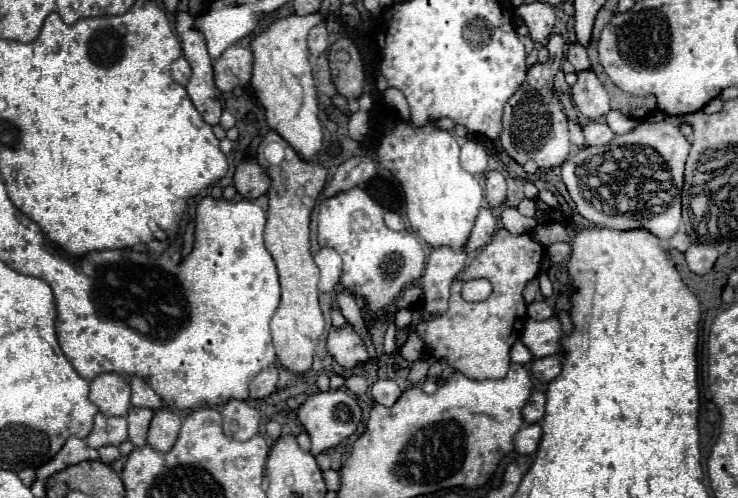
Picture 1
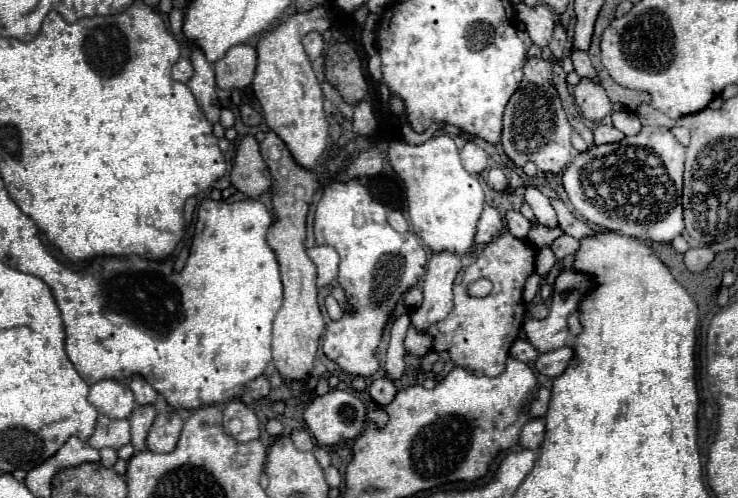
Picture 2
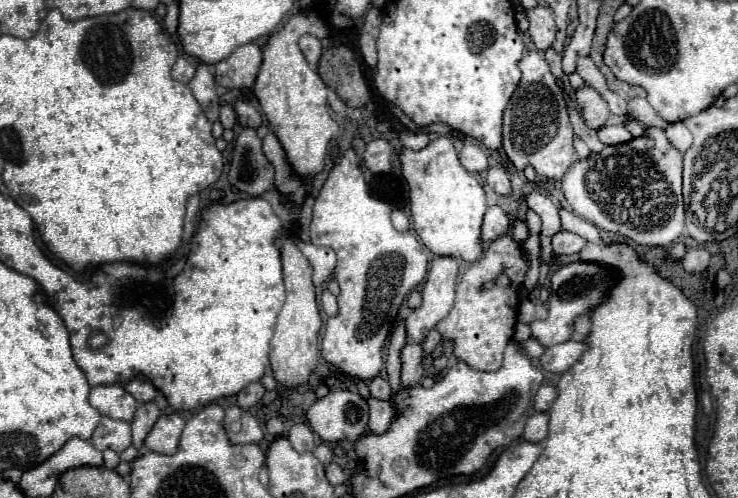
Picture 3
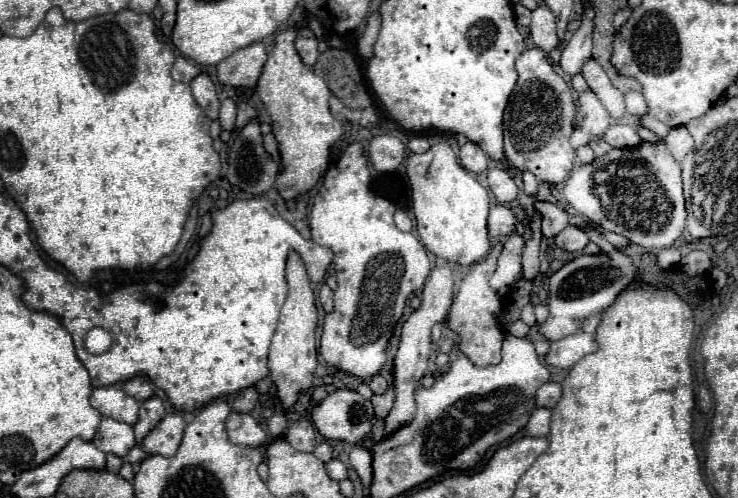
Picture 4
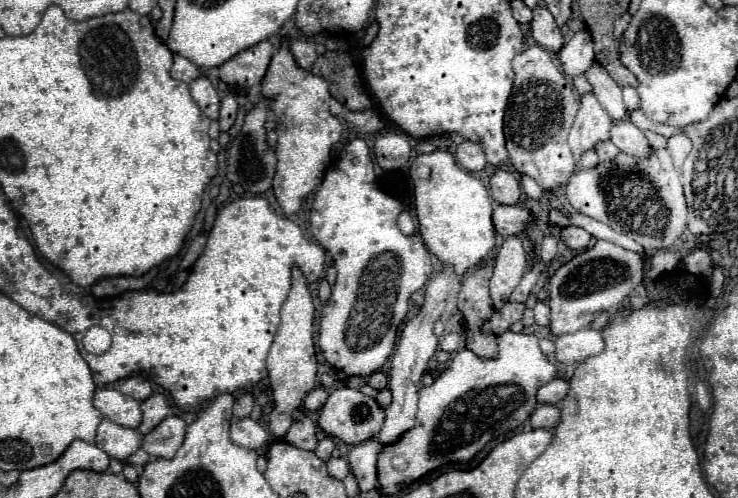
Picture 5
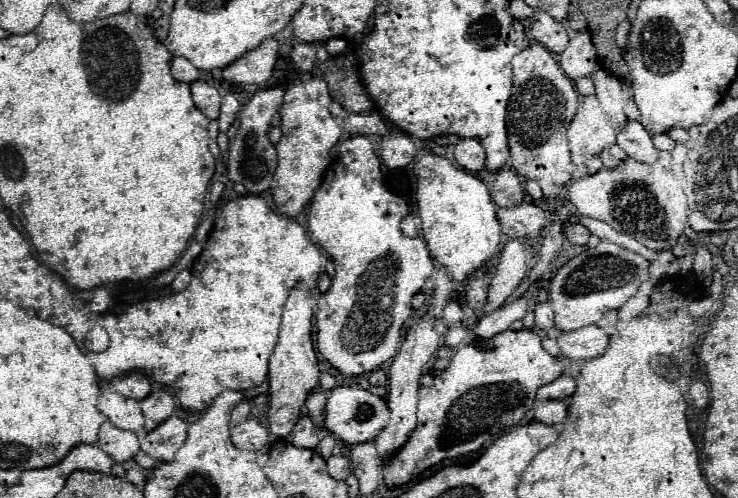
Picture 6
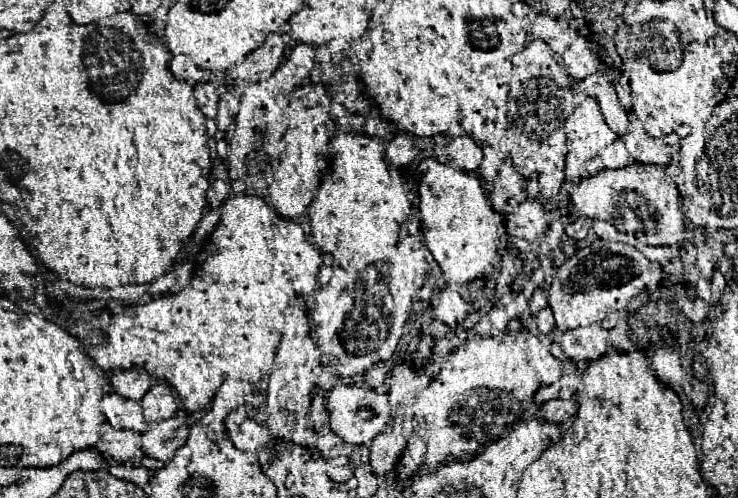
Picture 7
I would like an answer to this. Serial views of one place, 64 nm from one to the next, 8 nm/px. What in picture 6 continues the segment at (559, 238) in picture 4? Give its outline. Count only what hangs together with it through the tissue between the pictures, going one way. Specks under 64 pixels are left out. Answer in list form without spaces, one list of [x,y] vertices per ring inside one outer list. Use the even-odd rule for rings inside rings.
[[[572,224],[572,226],[566,230],[566,240],[568,240],[570,244],[584,246],[584,244],[588,244],[588,240],[590,240],[590,232],[588,232],[584,226],[580,226],[580,224]]]

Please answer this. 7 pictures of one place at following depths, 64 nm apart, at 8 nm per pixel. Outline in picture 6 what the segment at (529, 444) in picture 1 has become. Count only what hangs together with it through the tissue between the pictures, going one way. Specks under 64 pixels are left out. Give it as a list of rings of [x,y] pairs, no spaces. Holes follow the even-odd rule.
[[[550,400],[550,402],[540,402],[538,408],[534,410],[534,422],[548,424],[552,428],[560,428],[566,418],[566,406],[562,402]]]

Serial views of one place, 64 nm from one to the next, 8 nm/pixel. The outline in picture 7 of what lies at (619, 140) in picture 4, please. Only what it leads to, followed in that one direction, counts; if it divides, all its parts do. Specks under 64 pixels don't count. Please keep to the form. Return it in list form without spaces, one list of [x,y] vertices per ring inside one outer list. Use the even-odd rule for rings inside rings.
[[[634,114],[628,116],[628,132],[624,132],[620,138],[626,152],[632,156],[632,162],[638,164],[666,162],[666,154],[662,152],[658,140],[648,136],[648,132],[644,132],[644,126],[640,124],[640,120],[636,120]]]

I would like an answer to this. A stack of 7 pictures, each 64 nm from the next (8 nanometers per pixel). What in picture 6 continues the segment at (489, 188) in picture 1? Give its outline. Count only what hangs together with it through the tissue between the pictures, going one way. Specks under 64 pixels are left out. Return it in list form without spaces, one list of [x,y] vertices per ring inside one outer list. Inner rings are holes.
[[[498,168],[490,186],[490,198],[502,206],[514,206],[514,204],[521,204],[524,196],[524,190],[518,180],[517,174],[512,172],[510,168]]]

